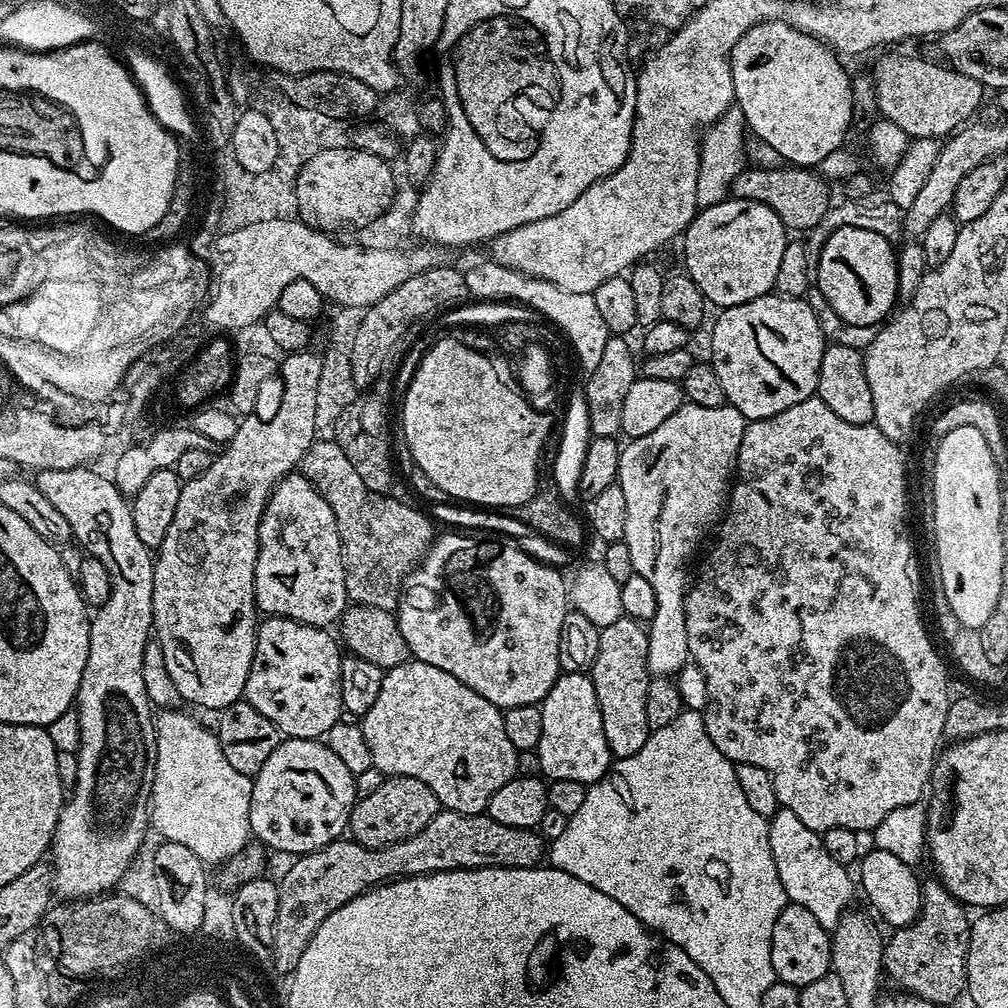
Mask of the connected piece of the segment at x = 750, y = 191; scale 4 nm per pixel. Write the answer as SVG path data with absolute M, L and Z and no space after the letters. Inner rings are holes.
M748 166L738 174L738 178L734 178L731 195L737 200L757 200L770 206L770 210L774 210L774 214L778 214L778 218L782 218L785 228L793 233L804 234L814 228L827 214L830 207L828 187L830 187L829 181L821 176L819 171L812 168Z

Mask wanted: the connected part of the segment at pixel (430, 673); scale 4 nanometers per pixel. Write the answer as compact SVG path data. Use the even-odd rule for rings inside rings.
M410 658L404 664L399 664L385 671L382 678L382 690L378 690L378 698L374 698L374 706L370 706L370 710L366 710L366 714L359 721L359 725L362 734L366 734L366 746L370 746L372 766L384 773L385 777L418 778L418 782L426 782L426 786L430 786L430 790L434 790L441 809L457 812L463 816L478 816L487 813L490 798L494 798L494 793L502 786L506 786L506 782L510 782L512 777L517 775L517 751L514 746L510 746L510 738L506 735L506 729L502 726L503 717L504 713L501 709L490 703L486 698L482 698L482 694L470 690L470 686L458 682L458 678L454 678L454 674L446 674L446 670L438 670L438 666L430 666L426 662Z

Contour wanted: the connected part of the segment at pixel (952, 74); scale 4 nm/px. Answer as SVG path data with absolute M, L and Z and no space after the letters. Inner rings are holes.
M884 56L876 64L876 102L880 106L879 115L894 122L908 137L932 140L935 136L947 138L961 126L969 123L980 108L986 89L974 78L956 71L943 63L923 60L920 56Z

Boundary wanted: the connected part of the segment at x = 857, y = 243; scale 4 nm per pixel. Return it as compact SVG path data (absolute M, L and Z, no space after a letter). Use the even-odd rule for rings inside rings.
M843 225L830 233L821 247L820 257L814 263L815 287L820 288L830 310L838 314L845 324L879 325L889 319L890 313L898 304L897 255L891 239L861 227Z

